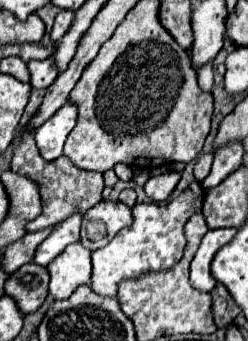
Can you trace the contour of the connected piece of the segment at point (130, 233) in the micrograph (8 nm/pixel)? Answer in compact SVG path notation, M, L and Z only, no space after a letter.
M194 181L184 193L174 197L168 205L134 205L132 215L134 223L122 229L106 247L96 249L92 253L92 289L104 297L116 297L118 283L126 279L136 279L144 273L166 271L182 259L182 251L186 245L184 223L202 209L204 189L198 181Z

